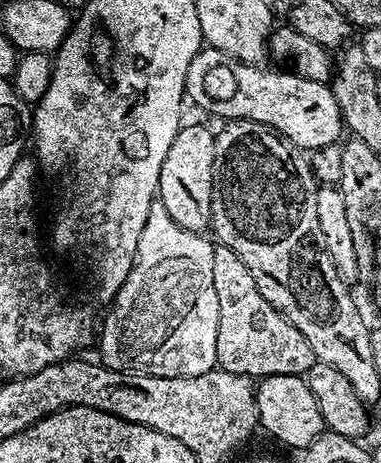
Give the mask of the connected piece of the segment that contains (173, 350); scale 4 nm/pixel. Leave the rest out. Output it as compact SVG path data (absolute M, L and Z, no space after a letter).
M155 202L148 210L148 220L144 222L144 230L140 230L140 240L136 246L134 261L130 267L126 281L116 293L109 305L110 313L106 316L106 325L102 328L102 356L101 363L107 368L115 368L121 372L143 372L153 376L195 376L205 372L215 371L218 359L216 358L216 330L220 322L220 302L216 294L216 286L212 282L212 254L215 245L205 240L206 236L178 226L165 210L162 203Z

